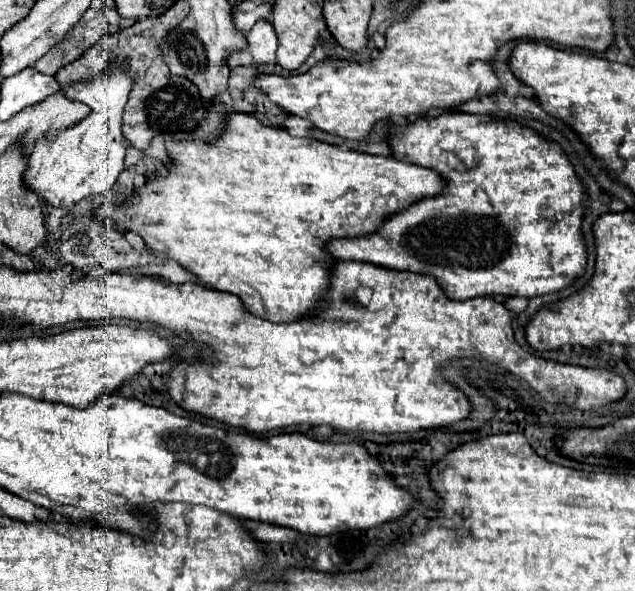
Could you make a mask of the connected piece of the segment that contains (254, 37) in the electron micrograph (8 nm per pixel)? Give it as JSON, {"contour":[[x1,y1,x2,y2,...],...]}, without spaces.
{"contour":[[257,21,257,25,247,33,247,47,241,53,233,53,229,59,229,69,241,65,275,65,277,63,277,35,269,21]]}

